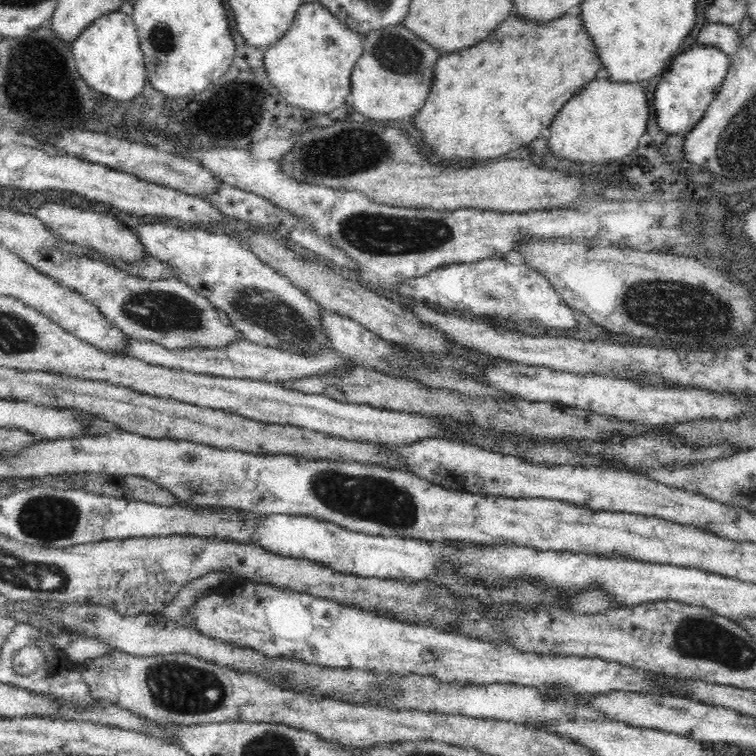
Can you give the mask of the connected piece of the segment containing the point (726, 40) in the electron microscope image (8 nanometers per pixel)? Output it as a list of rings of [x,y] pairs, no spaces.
[[[703,23],[694,45],[711,46],[720,49],[729,58],[738,50],[741,41],[738,39],[737,31],[734,31],[726,24]]]

